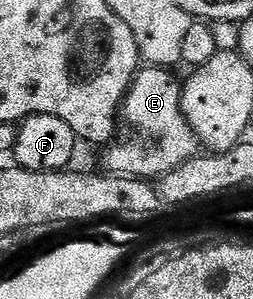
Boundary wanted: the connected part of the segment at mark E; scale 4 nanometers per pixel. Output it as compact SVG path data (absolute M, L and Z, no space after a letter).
M151 66L141 67L136 73L122 105L123 127L125 124L136 137L125 144L113 143L107 149L109 173L156 182L197 155L198 141L182 110L182 84L172 75L167 68Z

